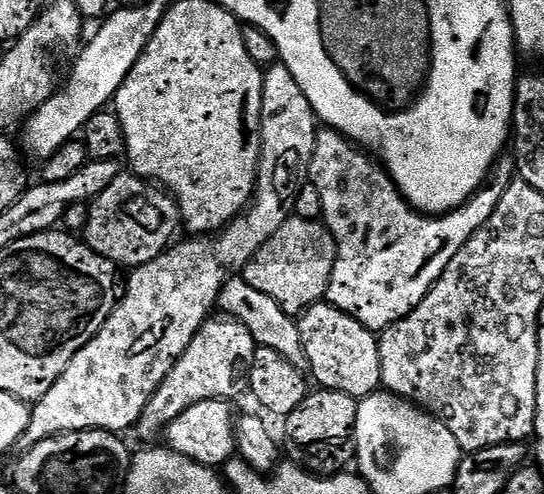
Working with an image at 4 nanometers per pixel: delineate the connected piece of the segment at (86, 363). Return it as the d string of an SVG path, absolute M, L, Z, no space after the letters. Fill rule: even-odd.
M274 62L263 70L261 88L261 152L259 153L259 176L255 179L253 204L246 211L227 223L222 230L210 236L191 236L188 242L172 245L158 254L149 264L141 264L130 271L127 291L122 291L116 301L115 311L105 320L105 324L69 360L69 368L61 372L59 379L31 406L31 423L25 432L22 445L30 448L49 440L58 434L68 434L78 430L109 430L124 432L136 425L149 400L157 388L169 376L177 360L189 348L192 340L199 335L200 328L216 309L219 294L230 278L242 275L253 256L293 216L292 207L297 200L297 192L308 185L309 164L313 160L313 148L317 144L321 126L315 116L315 109L309 104L309 96L301 92L301 84L293 77L293 72L284 62Z

